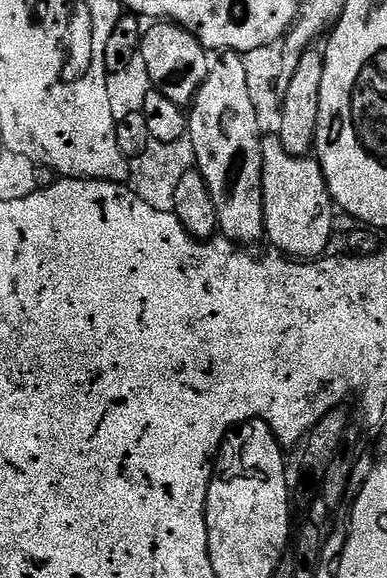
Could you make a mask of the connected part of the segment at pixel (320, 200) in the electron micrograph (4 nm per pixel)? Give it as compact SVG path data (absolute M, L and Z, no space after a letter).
M266 136L262 140L262 203L266 217L265 237L275 251L295 260L317 260L327 253L334 238L334 214L336 207L330 197L330 189L322 171L322 165L313 157L297 158L288 153L277 136Z

